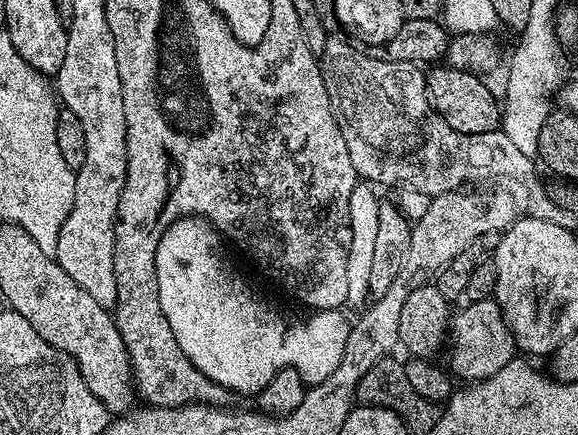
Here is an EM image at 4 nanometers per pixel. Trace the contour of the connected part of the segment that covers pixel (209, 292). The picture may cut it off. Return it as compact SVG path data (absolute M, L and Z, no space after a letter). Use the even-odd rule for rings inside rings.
M202 215L181 217L176 223L164 231L160 239L160 247L156 247L156 283L160 291L160 307L164 311L164 319L168 319L168 327L172 327L172 335L176 335L176 343L180 343L180 351L196 363L208 379L223 385L231 394L261 394L276 374L294 369L302 377L307 386L319 385L332 371L340 359L344 359L344 347L348 343L351 318L345 317L342 309L319 309L307 312L307 317L293 321L285 317L278 309L273 309L244 278L238 269L226 258L222 250L223 238L217 229Z

